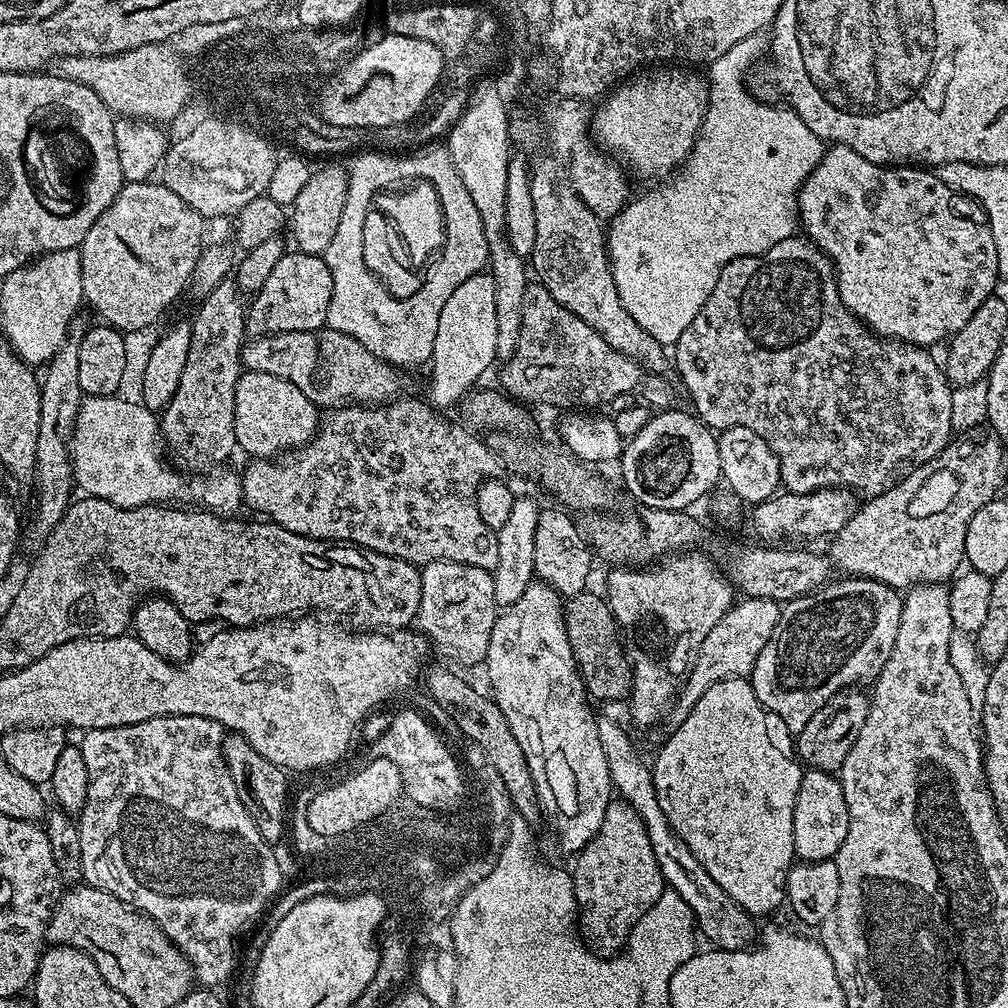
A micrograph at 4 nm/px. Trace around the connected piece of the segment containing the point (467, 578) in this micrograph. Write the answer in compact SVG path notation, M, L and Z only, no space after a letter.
M439 560L423 565L420 573L422 578L422 602L418 606L415 623L420 624L419 631L431 638L452 660L460 664L483 665L486 650L490 646L490 630L494 630L494 622L498 615L498 605L494 598L494 578L487 568L470 566L462 562Z

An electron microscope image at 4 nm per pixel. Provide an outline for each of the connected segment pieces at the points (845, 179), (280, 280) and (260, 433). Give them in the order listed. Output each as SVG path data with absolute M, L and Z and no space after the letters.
M834 144L825 151L819 166L806 178L806 182L801 184L796 206L799 227L801 229L804 227L803 235L832 262L840 301L857 316L865 328L871 330L875 335L893 340L904 340L907 344L921 346L933 346L932 344L938 343L939 340L947 341L955 332L962 330L966 322L970 322L970 314L974 314L974 310L982 306L984 299L997 291L998 250L994 246L994 234L983 206L971 196L955 192L953 188L946 186L946 182L942 182L939 175L927 167L875 164L862 158L862 154L850 150L850 146Z
M299 250L285 251L270 278L266 278L260 291L251 297L246 312L247 331L257 337L270 336L273 332L313 332L325 327L333 294L334 278L330 278L330 266L326 266L323 256Z
M241 371L234 394L234 434L241 453L249 452L252 458L275 458L289 450L299 450L316 435L321 420L316 405L289 380L274 374Z

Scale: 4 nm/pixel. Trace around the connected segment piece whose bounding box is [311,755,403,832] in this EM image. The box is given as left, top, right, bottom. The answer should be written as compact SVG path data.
M377 755L365 768L357 770L353 776L345 778L341 784L317 791L311 807L312 822L320 832L340 832L340 828L352 828L360 820L368 820L379 808L384 808L388 800L396 795L402 784L402 774L394 762L384 764L384 756Z

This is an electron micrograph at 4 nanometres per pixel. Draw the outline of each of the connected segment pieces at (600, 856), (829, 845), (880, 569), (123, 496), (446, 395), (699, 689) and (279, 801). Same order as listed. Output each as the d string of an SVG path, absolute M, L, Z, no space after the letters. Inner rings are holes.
M609 804L598 834L580 851L575 860L576 868L571 869L572 893L576 899L579 927L582 932L584 928L583 935L589 941L596 940L595 947L601 953L619 953L632 935L633 926L655 906L660 895L666 890L664 875L654 858L654 846L650 846L650 838L646 834L642 818L638 818L638 814L628 804Z
M817 768L805 771L802 782L798 786L794 806L794 850L797 857L804 862L833 859L846 838L846 830L850 830L850 814L846 810L846 794L842 794L839 779L833 773L823 772Z
M984 426L965 431L962 438L945 444L932 460L917 463L901 484L893 483L857 507L850 522L831 541L830 556L837 569L845 568L848 576L864 576L897 590L907 590L921 582L948 582L961 571L965 563L966 526L986 502L997 499L996 491L1004 480L1005 448L1000 437Z
M120 394L84 396L80 401L70 447L72 479L84 496L97 496L119 508L137 508L147 504L168 506L173 502L197 500L201 509L225 518L242 508L244 486L237 473L235 476L232 472L221 471L207 478L192 478L192 481L188 481L189 477L166 459L157 413L135 399L123 400L122 397Z
M491 273L471 275L454 290L439 314L437 337L430 361L429 403L438 410L461 400L476 386L476 381L497 359L497 318L495 295L497 287Z
M749 596L737 599L728 612L718 618L718 626L712 627L710 634L706 634L700 654L688 669L688 675L670 709L673 725L684 721L698 698L702 698L702 694L706 694L706 690L710 690L714 682L722 682L735 676L751 677L754 662L758 654L762 654L762 646L770 642L770 634L774 634L774 626L778 626L780 610L781 605L777 601Z
M228 734L224 738L224 761L230 770L230 778L234 778L234 786L238 786L238 798L242 798L242 806L254 818L262 838L276 846L286 836L286 821L290 816L290 796L288 800L288 780L285 769L274 762L262 758L258 750L250 744L245 736Z

